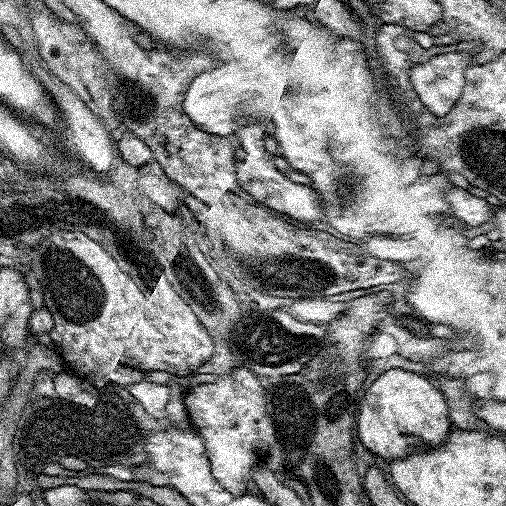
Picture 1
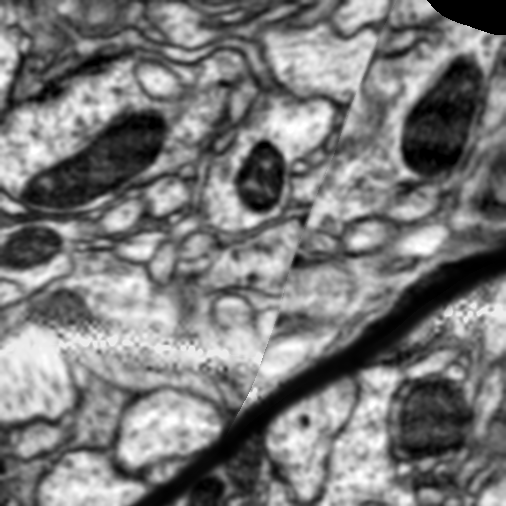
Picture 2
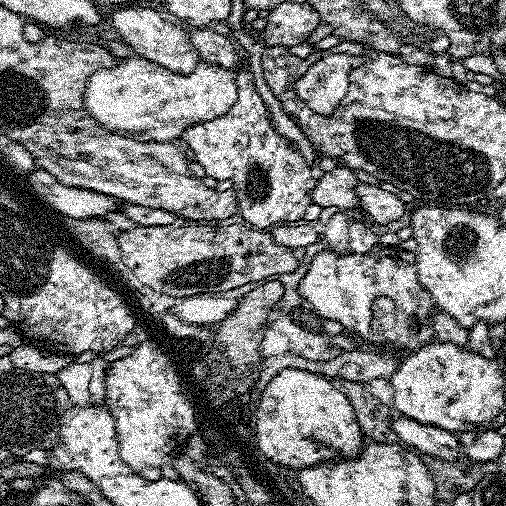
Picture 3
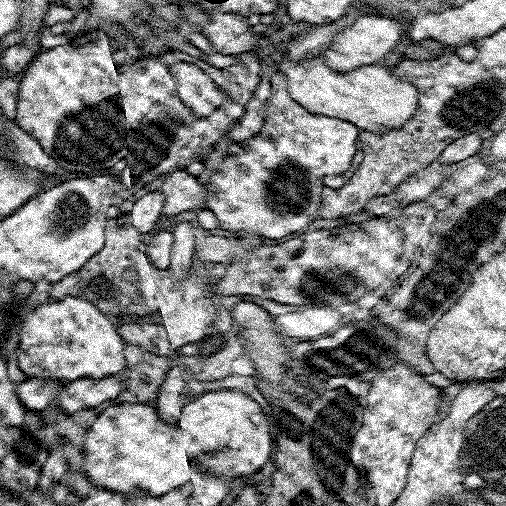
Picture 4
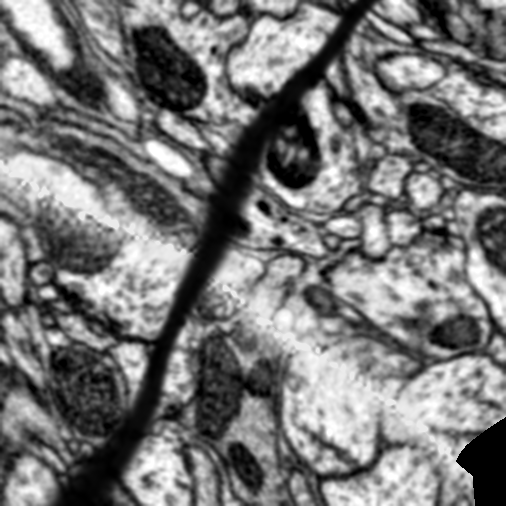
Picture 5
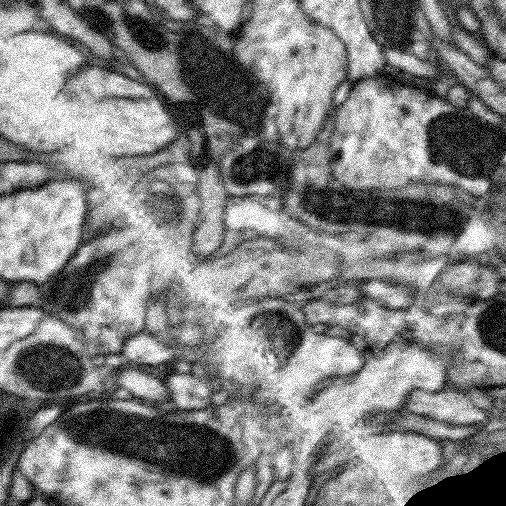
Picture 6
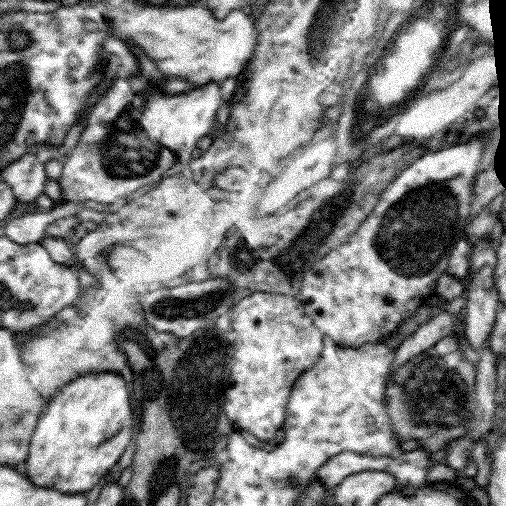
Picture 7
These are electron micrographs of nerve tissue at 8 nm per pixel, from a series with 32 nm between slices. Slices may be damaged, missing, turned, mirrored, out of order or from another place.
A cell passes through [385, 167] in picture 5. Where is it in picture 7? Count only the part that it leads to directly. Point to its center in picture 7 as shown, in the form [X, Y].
[26, 179]

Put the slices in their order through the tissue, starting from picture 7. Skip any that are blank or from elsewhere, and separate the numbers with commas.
7, 6, 2, 5, 4, 3, 1

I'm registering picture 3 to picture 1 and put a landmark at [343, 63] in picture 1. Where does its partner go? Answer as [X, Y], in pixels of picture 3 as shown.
[243, 96]

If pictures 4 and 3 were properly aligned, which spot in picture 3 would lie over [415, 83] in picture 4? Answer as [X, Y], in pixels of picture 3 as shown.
[91, 72]

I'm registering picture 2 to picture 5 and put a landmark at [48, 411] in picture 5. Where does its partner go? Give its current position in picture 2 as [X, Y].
[477, 438]

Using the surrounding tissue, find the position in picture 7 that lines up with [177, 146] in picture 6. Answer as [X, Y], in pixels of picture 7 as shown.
[115, 361]

